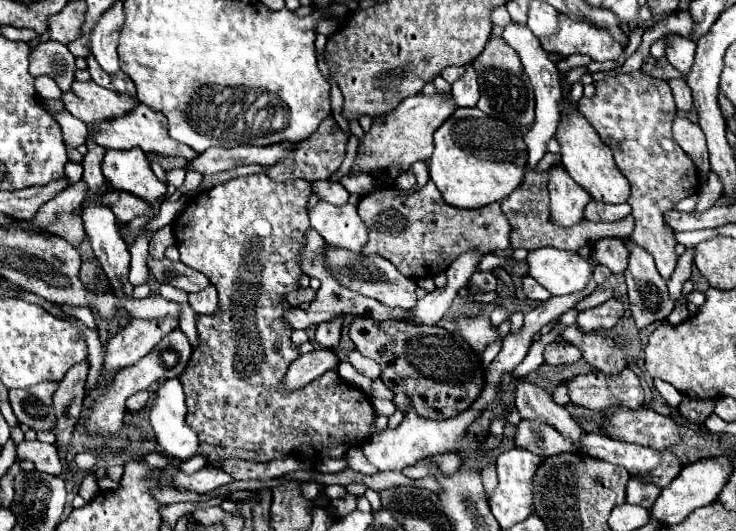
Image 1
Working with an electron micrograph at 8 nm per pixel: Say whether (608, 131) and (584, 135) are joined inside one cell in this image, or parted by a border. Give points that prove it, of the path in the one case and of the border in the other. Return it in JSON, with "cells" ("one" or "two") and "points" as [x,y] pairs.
{"cells":"two","points":[[578,103],[578,111],[593,126],[599,138],[611,149],[615,166],[629,183],[630,196],[627,203]]}

